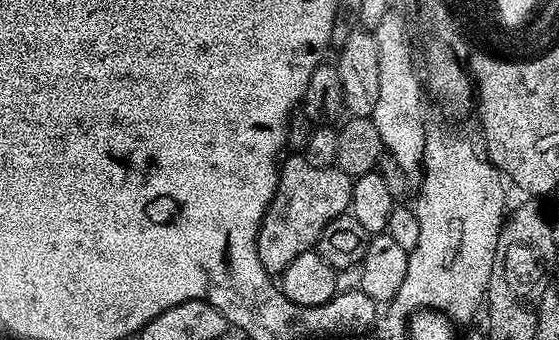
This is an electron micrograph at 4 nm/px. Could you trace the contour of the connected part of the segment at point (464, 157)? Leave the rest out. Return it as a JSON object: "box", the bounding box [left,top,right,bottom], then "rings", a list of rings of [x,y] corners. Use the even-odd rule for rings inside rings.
{"box":[388,134,508,324],"rings":[[[460,134],[456,142],[438,142],[438,138],[426,140],[422,149],[421,169],[426,169],[422,178],[422,191],[412,202],[412,209],[419,220],[420,236],[414,250],[409,251],[408,272],[404,272],[404,284],[400,292],[388,304],[390,318],[405,323],[417,310],[439,310],[447,314],[455,324],[470,322],[478,309],[483,309],[486,289],[496,256],[497,240],[508,214],[506,190],[502,187],[503,175],[492,161],[481,158],[474,151],[468,137]]]}

